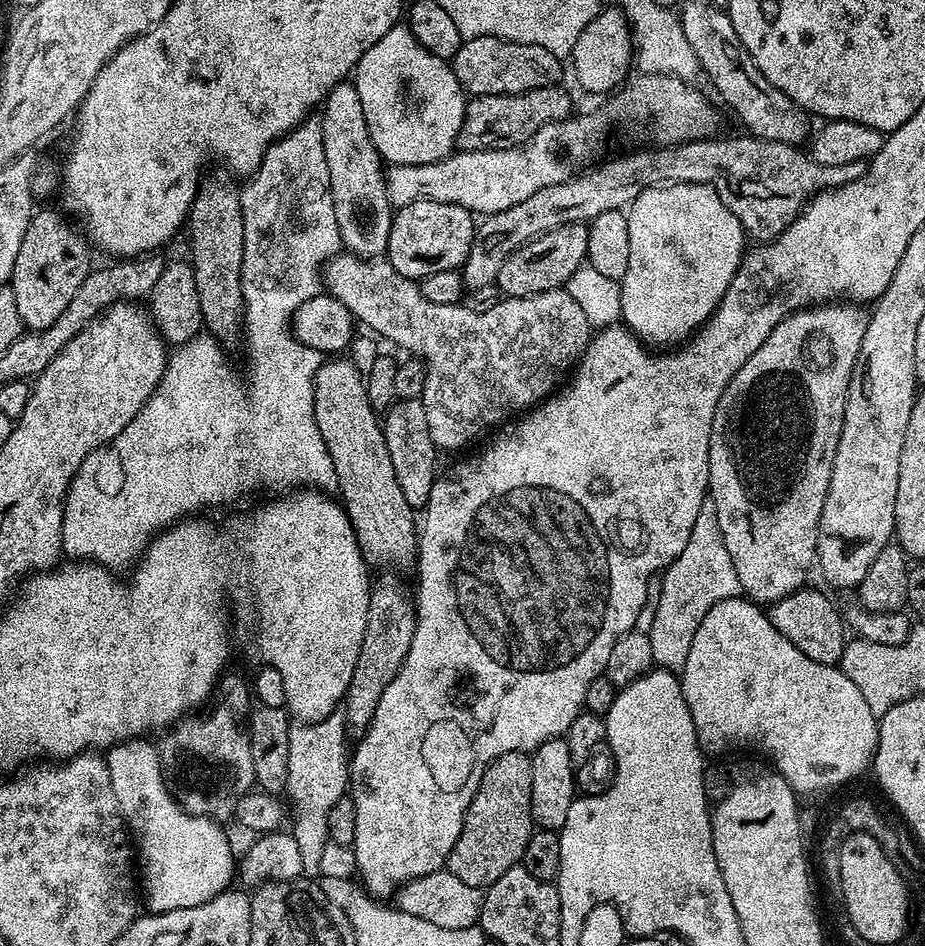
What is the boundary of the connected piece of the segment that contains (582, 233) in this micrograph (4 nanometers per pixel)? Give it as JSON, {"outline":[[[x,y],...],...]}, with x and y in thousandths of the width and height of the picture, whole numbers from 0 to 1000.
{"outline":[[[609,237],[578,249],[543,277],[536,291],[535,303],[542,304],[546,314],[582,311],[584,308],[609,305],[616,290],[632,278],[636,270],[636,237]]]}

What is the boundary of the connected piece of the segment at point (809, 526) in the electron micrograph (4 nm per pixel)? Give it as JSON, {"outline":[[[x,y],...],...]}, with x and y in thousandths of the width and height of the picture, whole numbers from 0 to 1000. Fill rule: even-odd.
{"outline":[[[888,319],[867,326],[864,330],[855,330],[850,337],[841,340],[841,345],[837,345],[837,349],[832,349],[832,357],[828,357],[828,362],[824,362],[824,366],[819,366],[819,370],[815,370],[811,378],[806,378],[806,387],[802,387],[798,395],[794,395],[789,408],[784,412],[787,419],[800,419],[804,427],[813,423],[813,436],[804,436],[804,440],[809,440],[809,448],[804,448],[804,452],[809,452],[809,457],[804,457],[804,478],[813,478],[813,490],[806,490],[804,504],[799,506],[800,520],[804,520],[804,529],[800,529],[800,541],[783,541],[783,537],[778,537],[774,542],[774,551],[781,564],[781,573],[794,594],[801,627],[823,641],[834,641],[870,621],[875,616],[874,604],[877,600],[879,604],[880,593],[883,591],[882,570],[886,559],[889,535],[893,535],[893,522],[897,518],[897,501],[902,497],[902,480],[906,476],[906,463],[912,449],[921,393],[925,390],[925,379],[938,344],[939,331],[930,326],[933,325],[925,319]]]}

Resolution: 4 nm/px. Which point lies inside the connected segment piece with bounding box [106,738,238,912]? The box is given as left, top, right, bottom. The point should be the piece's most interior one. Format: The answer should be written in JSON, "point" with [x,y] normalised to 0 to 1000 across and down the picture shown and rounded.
{"point":[203,908]}

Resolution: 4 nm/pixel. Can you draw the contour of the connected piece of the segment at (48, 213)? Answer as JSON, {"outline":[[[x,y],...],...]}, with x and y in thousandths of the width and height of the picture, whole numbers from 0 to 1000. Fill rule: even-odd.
{"outline":[[[48,220],[36,227],[24,252],[24,261],[19,263],[19,277],[15,277],[11,303],[15,307],[22,339],[31,351],[44,351],[56,344],[63,332],[71,328],[76,315],[80,315],[84,302],[89,302],[97,286],[96,255],[85,244],[82,246],[62,224]]]}

